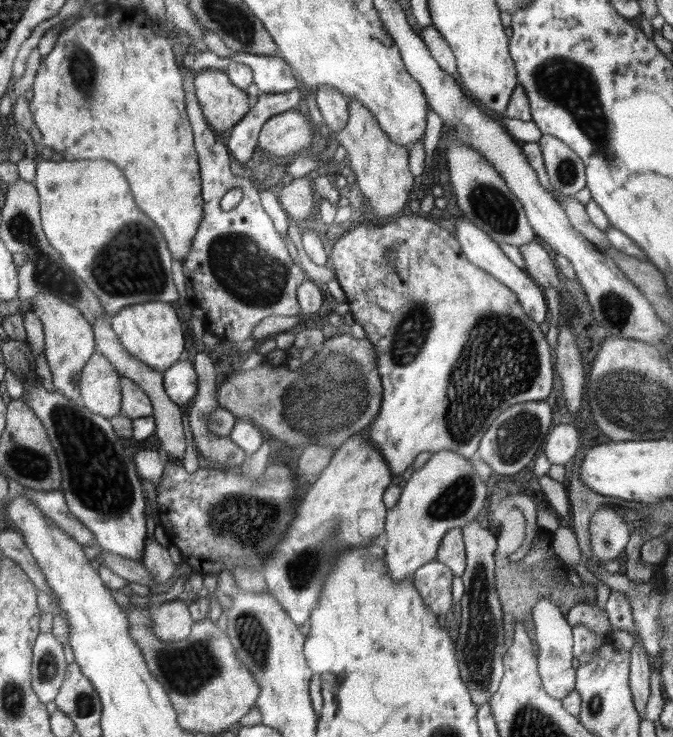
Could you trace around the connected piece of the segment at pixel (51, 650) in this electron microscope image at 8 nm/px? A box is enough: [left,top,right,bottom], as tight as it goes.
[31,632,66,703]

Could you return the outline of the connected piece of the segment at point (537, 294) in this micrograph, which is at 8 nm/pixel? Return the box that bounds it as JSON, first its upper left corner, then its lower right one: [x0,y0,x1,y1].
[450,215,548,324]

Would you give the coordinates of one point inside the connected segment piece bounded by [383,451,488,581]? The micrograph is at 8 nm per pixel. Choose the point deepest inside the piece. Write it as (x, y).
(446, 493)

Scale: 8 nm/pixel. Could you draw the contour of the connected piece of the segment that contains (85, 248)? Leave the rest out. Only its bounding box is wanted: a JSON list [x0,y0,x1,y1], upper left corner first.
[33,159,179,318]

